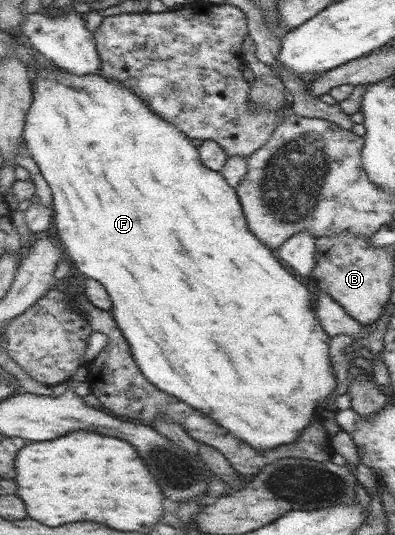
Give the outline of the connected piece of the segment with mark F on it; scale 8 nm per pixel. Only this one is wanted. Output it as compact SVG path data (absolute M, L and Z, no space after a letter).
M57 66L55 70L34 69L32 73L33 103L27 110L22 139L47 181L53 197L53 221L60 247L71 261L74 274L96 280L105 287L112 300L112 315L129 342L133 359L143 376L161 391L181 398L181 401L205 413L233 436L257 450L269 450L291 443L297 433L305 429L311 417L318 416L327 405L326 399L337 386L331 371L330 335L317 319L311 305L311 292L297 281L281 263L275 252L269 250L247 227L242 205L236 193L221 172L209 169L201 161L199 150L175 124L165 121L151 111L149 104L131 91L125 82L105 78L101 72L77 76Z

